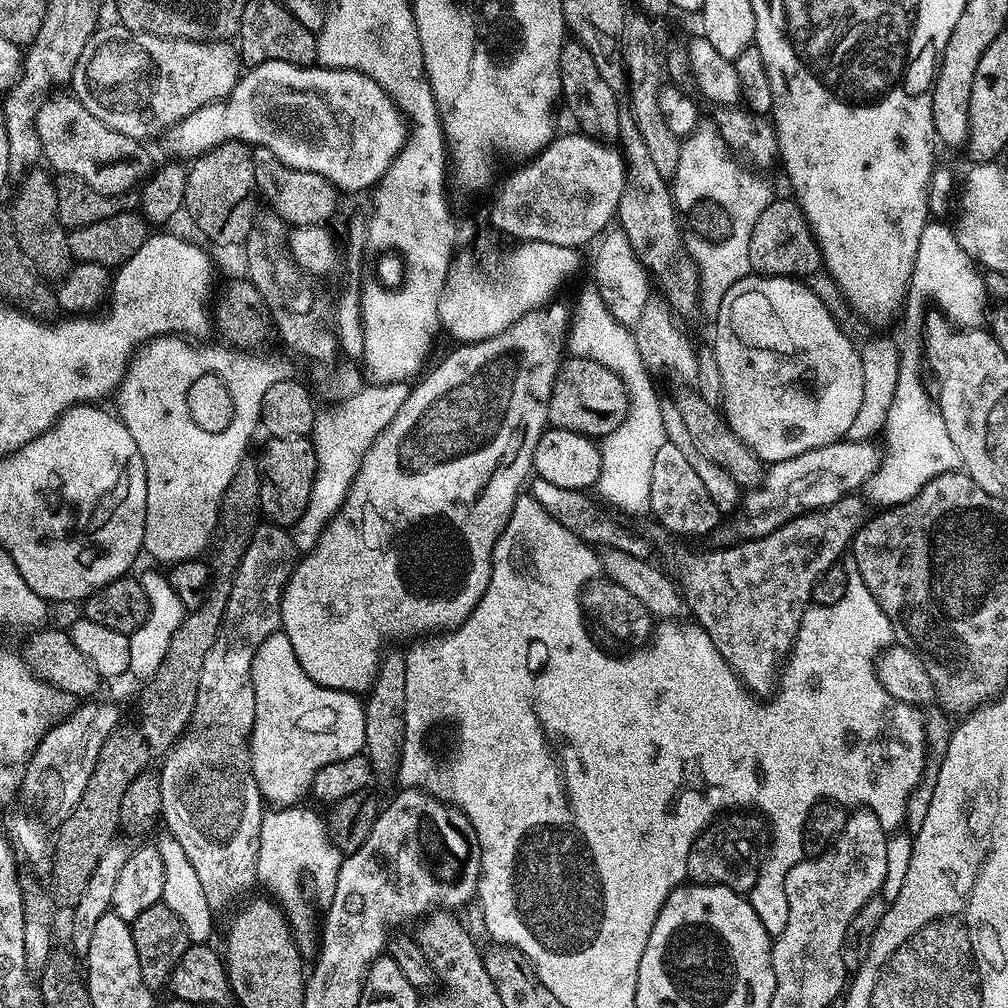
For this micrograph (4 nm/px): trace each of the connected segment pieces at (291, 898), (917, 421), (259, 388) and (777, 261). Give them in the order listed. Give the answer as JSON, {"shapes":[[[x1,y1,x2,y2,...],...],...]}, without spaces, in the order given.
{"shapes":[[[277,807,265,811,256,874,262,888,264,884,269,892,265,893,283,908,301,953,312,954,318,948,318,913,327,909,334,898,342,854,328,839,325,817,312,808,302,807]],[[901,378,894,386,894,402,888,407,883,440,880,464,862,489,865,501,876,508,904,504,917,496,926,482,938,478,938,474,954,472,961,467,960,455,954,450,954,442,950,442,937,397,931,391,926,392,918,380]],[[169,334,167,336,157,336,155,340,149,340,135,353,134,359,128,365,128,372,124,376,124,381,120,383,118,391,115,393,114,401,116,400,115,411,118,413,120,420,126,426,126,430,130,430,130,438,134,438,134,442,138,442,138,450,142,454,144,459,144,465,146,466,146,522,144,523,144,546,143,551,145,553,149,552,156,560,161,560,164,566,171,566,182,562,183,560,195,560,201,555,200,551,207,549,209,547,210,541,213,539,214,533,216,531,216,520,220,516,220,503,222,502,222,494,226,490,226,486,230,486,230,478,234,478,234,470,238,470,238,466,244,459,246,459,246,453,244,452,248,448,248,443,252,440,252,435,255,434,256,428,258,430,258,425,261,423,261,412,263,410,263,396,266,394,266,390,269,390,270,386,273,386,276,380,281,379,282,372,280,368,272,360,263,360,260,356,254,356,258,354,253,354,248,350,237,350,235,347,231,346,221,346,222,348,195,348,191,344,191,339,185,338,180,334]],[[773,198,755,223,750,239,749,266,757,277,805,278,821,271,820,247,816,244,808,219,804,217,804,211,795,199,787,199]]]}

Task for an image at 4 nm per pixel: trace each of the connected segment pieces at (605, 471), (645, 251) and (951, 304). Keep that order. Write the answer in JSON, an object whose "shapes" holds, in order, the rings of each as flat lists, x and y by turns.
{"shapes":[[[595,286,581,290,576,309,570,312,570,323,566,328,566,352,568,356,602,362,606,370,614,370,614,374,622,378,628,395,628,412,624,415,622,426,599,441,600,477,595,487,600,488,605,505,613,504,632,516,647,513,650,509,650,474,654,474,654,457,666,442,659,409,662,396,660,392,656,393,653,373,638,352,633,329,610,312]],[[621,107,618,122,620,123,618,148,624,159,625,188,622,190,621,200,618,202,615,219,622,230,626,232,637,258,641,260,649,273,653,273,655,268,668,268,668,260,672,260,672,256,676,256,676,236,682,232,681,225,676,224,678,209,673,203,669,181,664,180,662,174,658,174,654,161,650,159,648,147,642,138,642,133,638,130,638,122,634,122,634,114,631,108]],[[929,221,919,238,918,255,906,300,909,305,918,306,923,298,932,300,932,304,947,321,960,330,981,327,987,319,988,295,983,275,976,262,959,245,955,229,949,223]]]}

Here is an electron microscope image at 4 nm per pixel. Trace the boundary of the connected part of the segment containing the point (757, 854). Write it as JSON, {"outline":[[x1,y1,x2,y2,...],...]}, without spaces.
{"outline":[[732,814,713,820,692,844,688,855,687,879,693,884,726,886,741,894,751,892,762,863,760,824,762,828,761,817,756,814]]}

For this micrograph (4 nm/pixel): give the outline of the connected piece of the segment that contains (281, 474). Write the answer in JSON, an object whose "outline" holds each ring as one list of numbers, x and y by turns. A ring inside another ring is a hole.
{"outline":[[303,436,276,437,268,440,264,453,258,456,260,466,260,511,271,523,291,526,302,518,315,478,315,448]]}

